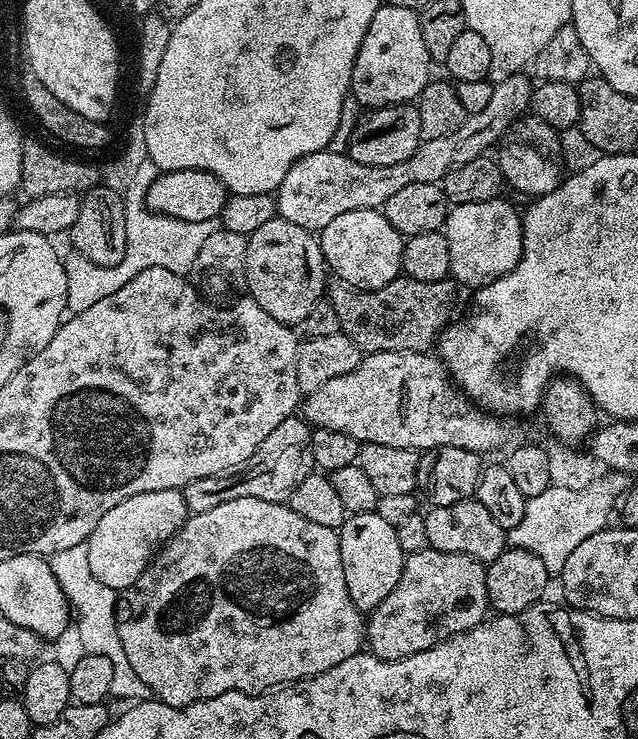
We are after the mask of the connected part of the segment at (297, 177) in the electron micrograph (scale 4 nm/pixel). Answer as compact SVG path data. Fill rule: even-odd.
M517 74L499 81L493 87L490 106L486 106L486 110L471 113L467 117L466 126L446 138L421 142L418 150L414 150L406 162L398 162L394 166L368 166L354 162L345 153L329 150L303 156L297 164L290 166L286 178L282 178L276 188L277 217L316 234L320 229L330 226L334 218L350 214L350 210L383 209L384 203L393 194L398 194L398 190L406 186L414 186L414 182L440 184L452 168L462 166L462 162L474 162L474 158L485 155L489 151L488 147L492 143L495 145L529 111L534 84L526 77Z

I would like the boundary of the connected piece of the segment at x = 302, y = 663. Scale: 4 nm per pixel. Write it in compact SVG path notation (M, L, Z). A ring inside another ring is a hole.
M234 498L205 512L191 513L178 531L165 542L164 547L152 557L147 570L119 593L116 601L116 629L122 650L126 650L126 659L130 666L134 666L134 674L146 682L149 693L155 699L175 708L185 708L206 698L218 698L218 694L227 692L263 694L295 684L297 680L309 680L312 676L338 666L338 662L346 662L346 658L357 656L366 644L366 616L358 606L354 606L346 586L339 531L330 526L318 526L318 522L302 518L302 514L294 514L287 503L275 504L262 498Z

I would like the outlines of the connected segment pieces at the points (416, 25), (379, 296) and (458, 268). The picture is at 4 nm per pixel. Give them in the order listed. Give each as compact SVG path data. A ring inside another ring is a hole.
M390 2L381 3L380 8L370 18L370 26L366 30L366 38L362 38L362 46L354 58L354 70L352 71L352 86L350 94L358 100L361 106L371 110L373 108L385 108L395 104L413 103L422 94L422 90L433 79L434 63L426 48L425 39L422 38L422 26L420 25L421 13L414 8L406 6L394 6Z
M397 278L387 288L361 292L359 288L349 288L347 284L332 282L327 285L326 299L338 313L340 331L357 344L361 353L370 352L423 352L437 343L438 337L448 327L452 316L452 303L456 300L457 285L451 279L438 282L422 282Z
M504 199L449 207L442 231L450 246L450 276L457 285L469 284L472 290L479 290L518 266L524 253L524 222L518 208L516 212Z

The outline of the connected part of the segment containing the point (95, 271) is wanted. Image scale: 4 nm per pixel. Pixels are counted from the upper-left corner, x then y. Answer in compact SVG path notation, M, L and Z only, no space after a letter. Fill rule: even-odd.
M148 214L145 220L140 220L131 225L126 234L126 254L122 262L114 266L98 266L79 254L65 255L63 257L64 269L66 270L66 298L68 299L67 311L75 314L82 310L90 310L94 302L102 302L114 290L122 290L134 274L142 274L142 270L162 266L171 272L188 274L191 268L197 267L196 259L198 250L202 250L206 238L214 234L218 227L216 220L206 222L182 222L178 218L169 216L157 216Z

